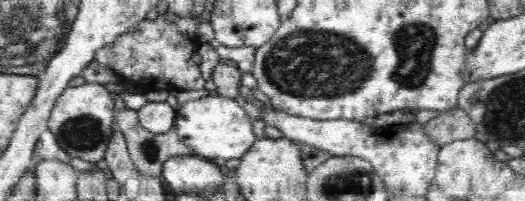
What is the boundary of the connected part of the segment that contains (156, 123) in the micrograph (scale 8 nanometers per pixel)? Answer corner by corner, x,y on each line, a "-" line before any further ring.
147,102
137,110
140,126
150,131
153,136
166,134
175,128
177,111
165,102

